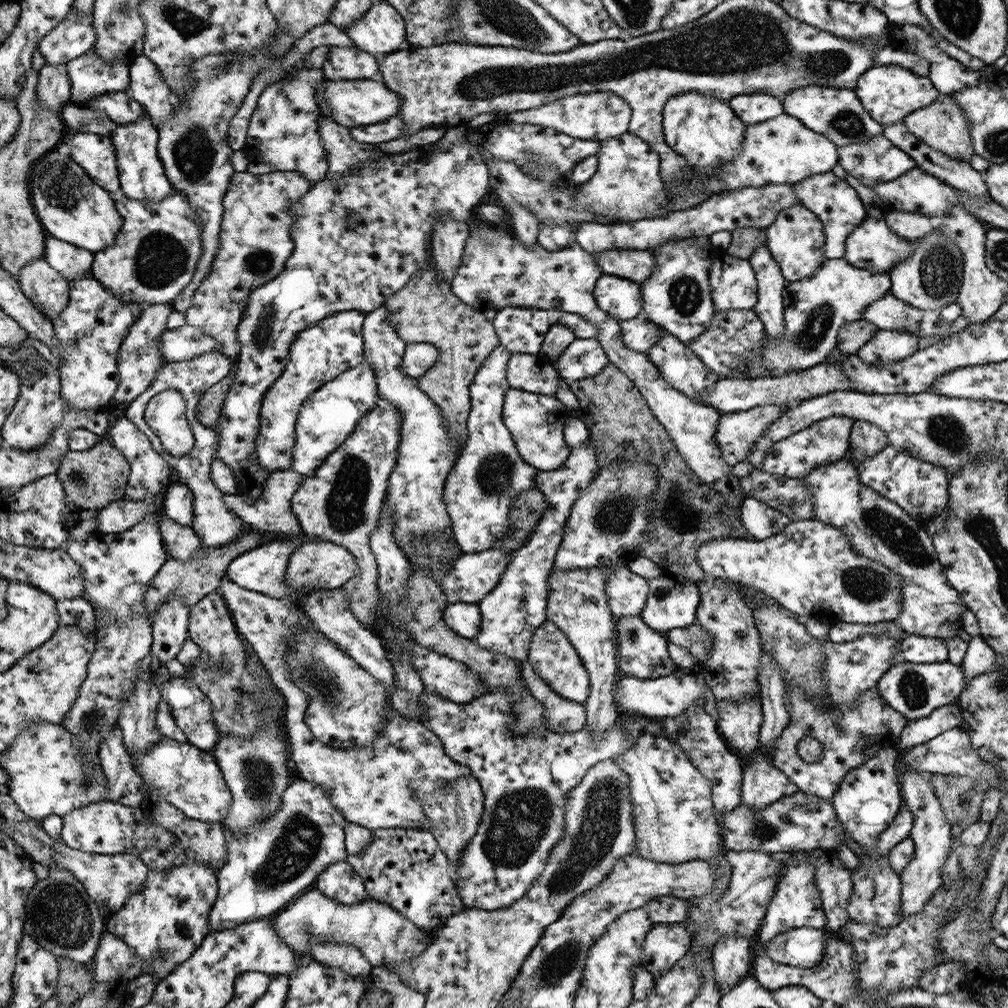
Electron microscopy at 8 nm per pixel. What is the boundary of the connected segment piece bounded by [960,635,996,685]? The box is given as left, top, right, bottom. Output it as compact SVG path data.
M981 635L972 637L964 660L961 662L965 684L975 677L987 672L992 672L995 667L995 650L986 644L986 640Z

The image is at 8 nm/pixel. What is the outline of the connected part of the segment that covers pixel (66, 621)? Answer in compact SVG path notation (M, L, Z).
M85 597L66 598L57 601L59 626L79 626L83 631L93 631L95 625L94 605Z

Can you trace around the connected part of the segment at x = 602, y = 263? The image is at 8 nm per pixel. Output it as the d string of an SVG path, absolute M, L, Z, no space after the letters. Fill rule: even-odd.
M617 248L596 255L596 262L605 275L619 276L635 283L643 283L655 271L652 251Z

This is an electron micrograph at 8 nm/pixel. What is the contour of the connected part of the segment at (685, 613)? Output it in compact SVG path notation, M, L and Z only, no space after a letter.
M665 571L660 577L648 580L648 584L648 598L640 615L650 628L666 634L669 630L686 628L696 622L696 611L701 600L698 587L693 582Z

